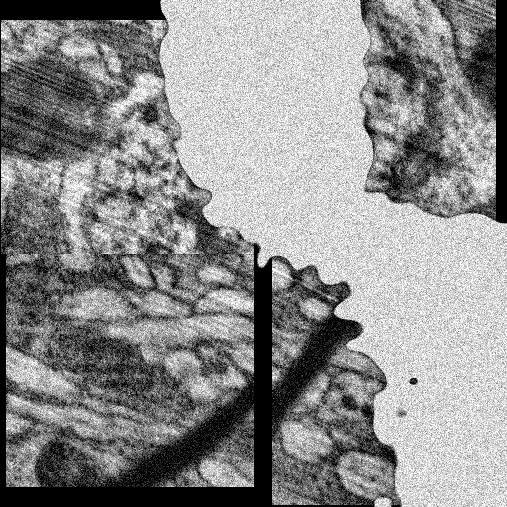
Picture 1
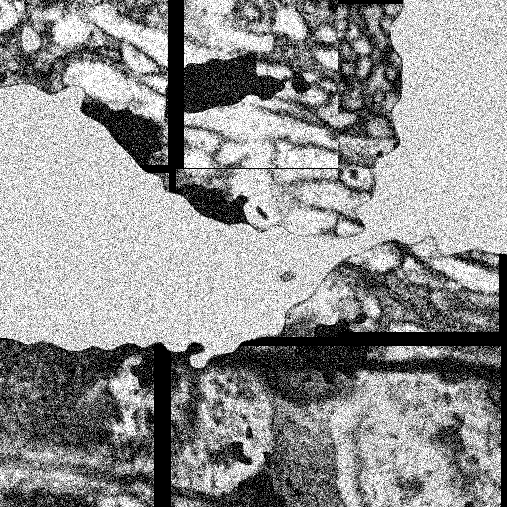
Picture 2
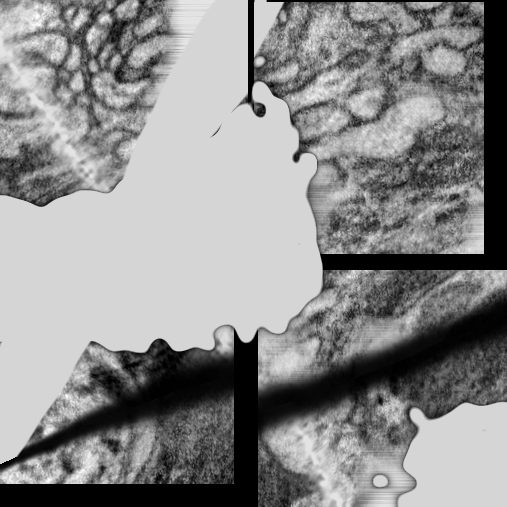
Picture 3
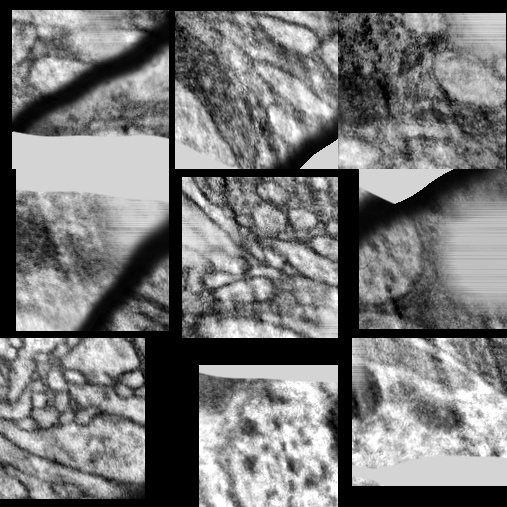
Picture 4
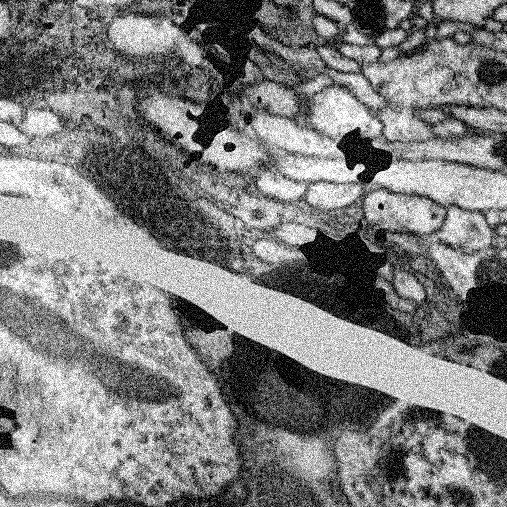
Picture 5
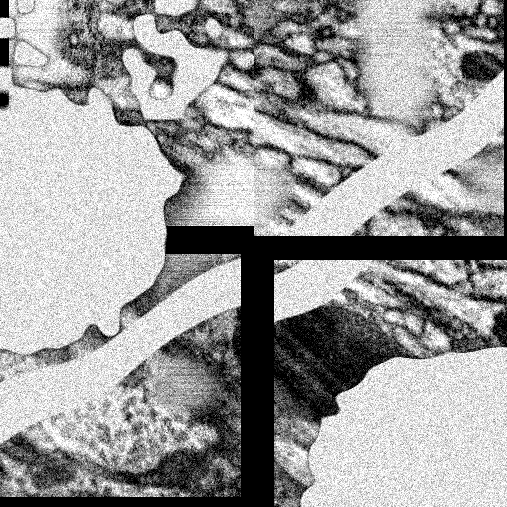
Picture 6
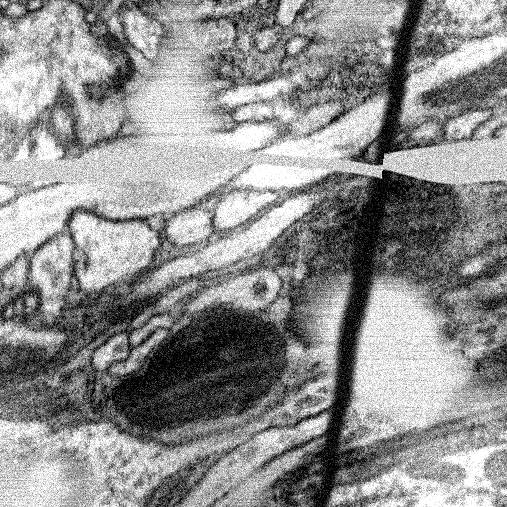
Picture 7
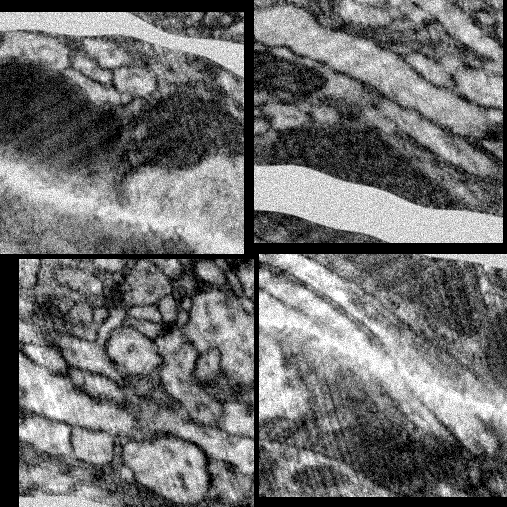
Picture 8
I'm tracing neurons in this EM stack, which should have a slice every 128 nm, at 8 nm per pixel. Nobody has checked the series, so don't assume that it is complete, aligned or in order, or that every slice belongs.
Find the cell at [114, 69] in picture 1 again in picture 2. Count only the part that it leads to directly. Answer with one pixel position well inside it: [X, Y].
[372, 307]

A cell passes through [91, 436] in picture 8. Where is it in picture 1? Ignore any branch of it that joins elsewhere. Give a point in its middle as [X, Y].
[306, 442]

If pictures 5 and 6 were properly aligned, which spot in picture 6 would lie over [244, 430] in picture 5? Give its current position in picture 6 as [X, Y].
[278, 428]

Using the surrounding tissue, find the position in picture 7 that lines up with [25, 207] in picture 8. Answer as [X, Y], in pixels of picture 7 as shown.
[241, 446]

